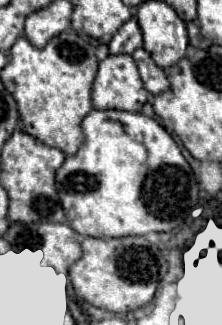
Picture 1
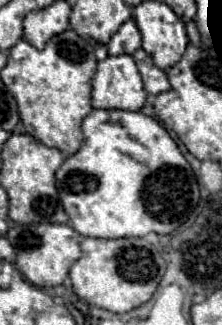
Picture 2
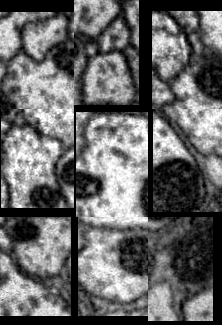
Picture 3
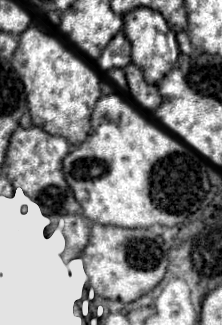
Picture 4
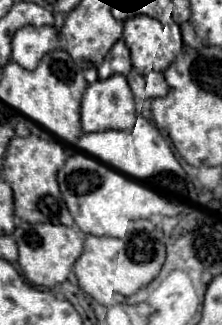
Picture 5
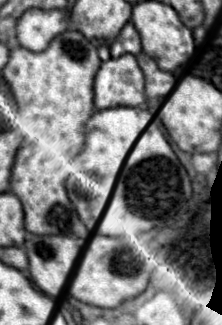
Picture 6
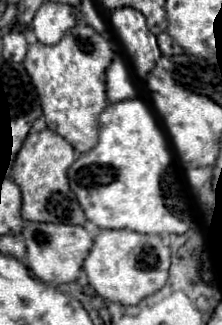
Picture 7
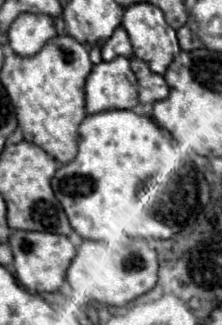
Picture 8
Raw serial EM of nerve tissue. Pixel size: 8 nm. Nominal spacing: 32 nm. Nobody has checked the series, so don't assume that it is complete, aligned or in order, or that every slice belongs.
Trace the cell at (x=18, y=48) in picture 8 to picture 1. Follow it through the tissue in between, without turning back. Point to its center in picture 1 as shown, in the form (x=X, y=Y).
(x=40, y=26)

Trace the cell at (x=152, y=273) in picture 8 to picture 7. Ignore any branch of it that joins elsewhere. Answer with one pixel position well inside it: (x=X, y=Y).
(x=124, y=268)

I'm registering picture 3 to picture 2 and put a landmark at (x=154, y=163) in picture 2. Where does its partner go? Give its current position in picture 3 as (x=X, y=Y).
(x=159, y=158)

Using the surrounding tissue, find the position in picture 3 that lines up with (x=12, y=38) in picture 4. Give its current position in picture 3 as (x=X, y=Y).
(x=2, y=64)

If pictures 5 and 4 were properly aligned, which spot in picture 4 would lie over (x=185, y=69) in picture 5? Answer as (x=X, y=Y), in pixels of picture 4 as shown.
(x=182, y=77)

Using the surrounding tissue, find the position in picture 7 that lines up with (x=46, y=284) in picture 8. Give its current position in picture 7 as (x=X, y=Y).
(x=62, y=275)

